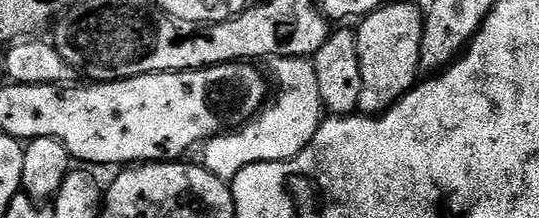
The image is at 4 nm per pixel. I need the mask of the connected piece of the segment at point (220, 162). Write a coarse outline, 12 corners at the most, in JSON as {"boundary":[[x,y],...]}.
{"boundary":[[277,59],[277,103],[204,144],[232,181],[252,163],[293,159],[323,122],[309,59]]}

